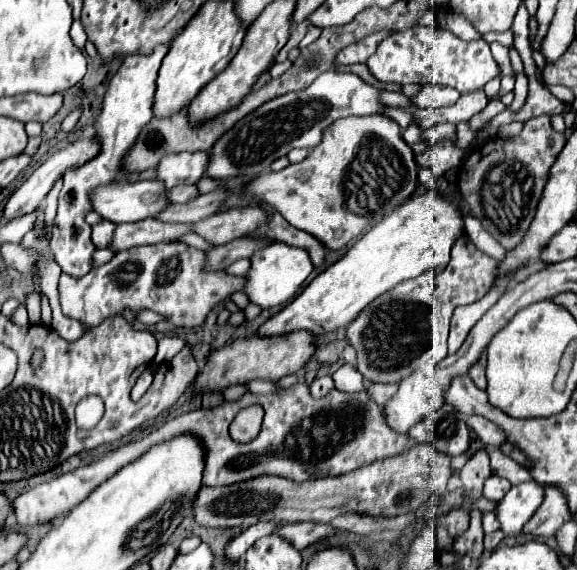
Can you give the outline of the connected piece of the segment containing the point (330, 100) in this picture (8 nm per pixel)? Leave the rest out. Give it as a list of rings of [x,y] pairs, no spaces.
[[[329,69],[327,73],[321,73],[319,79],[307,89],[291,91],[263,103],[259,109],[243,117],[233,129],[229,129],[209,151],[211,163],[207,175],[213,179],[229,179],[237,175],[253,177],[267,171],[271,161],[287,155],[291,149],[309,149],[317,145],[321,141],[321,131],[335,119],[349,115],[369,115],[377,113],[379,109],[387,109],[387,105],[381,103],[381,89],[365,83],[353,73],[339,73],[337,69]]]

